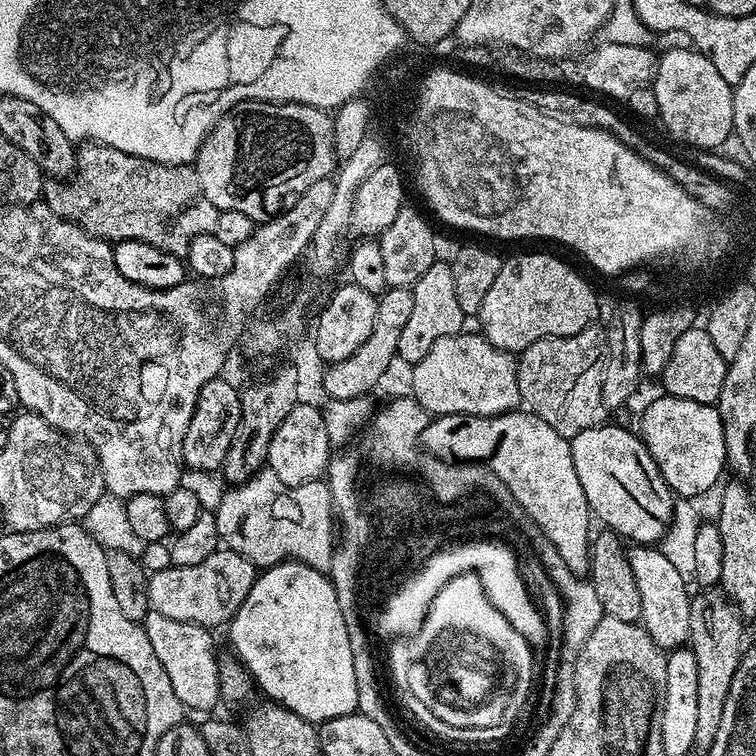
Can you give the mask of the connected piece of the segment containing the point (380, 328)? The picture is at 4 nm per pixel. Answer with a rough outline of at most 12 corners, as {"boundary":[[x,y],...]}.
{"boundary":[[411,287],[379,293],[370,338],[324,372],[328,400],[365,396],[397,359]]}

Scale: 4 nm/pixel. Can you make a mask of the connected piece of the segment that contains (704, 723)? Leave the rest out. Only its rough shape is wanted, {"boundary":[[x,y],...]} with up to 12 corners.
{"boundary":[[719,587],[690,602],[698,661],[695,747],[707,754],[746,651],[745,621]]}

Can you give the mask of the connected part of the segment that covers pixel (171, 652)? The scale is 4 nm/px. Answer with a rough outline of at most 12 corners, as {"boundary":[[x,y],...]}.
{"boundary":[[151,610],[142,621],[185,709],[221,703],[213,633]]}

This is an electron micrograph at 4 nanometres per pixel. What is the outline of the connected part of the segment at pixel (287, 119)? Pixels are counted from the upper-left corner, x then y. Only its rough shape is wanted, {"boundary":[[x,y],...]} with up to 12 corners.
{"boundary":[[235,104],[197,150],[221,212],[294,206],[338,157],[332,116]]}

